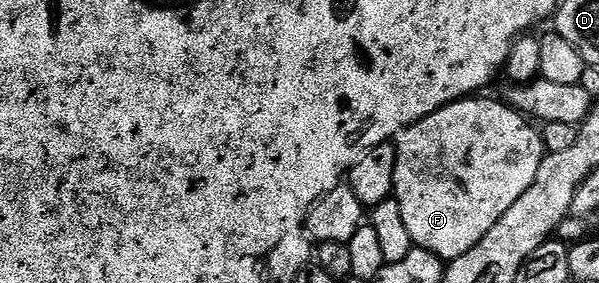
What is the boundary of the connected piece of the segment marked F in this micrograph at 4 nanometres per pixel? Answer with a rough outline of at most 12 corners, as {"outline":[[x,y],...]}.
{"outline":[[467,97],[396,137],[415,248],[464,257],[536,181],[539,128]]}

